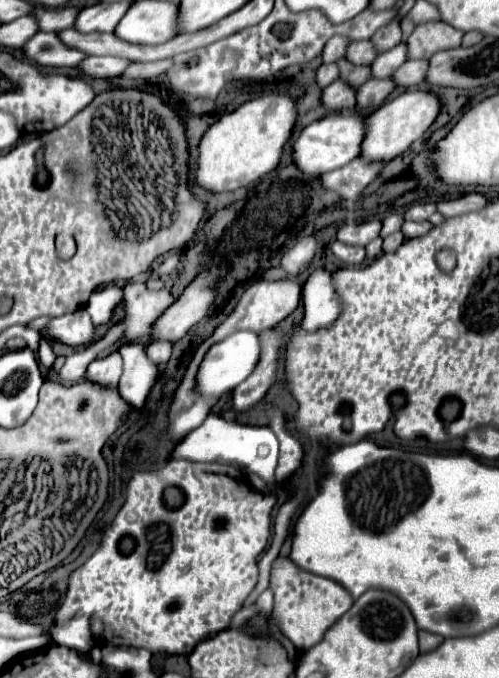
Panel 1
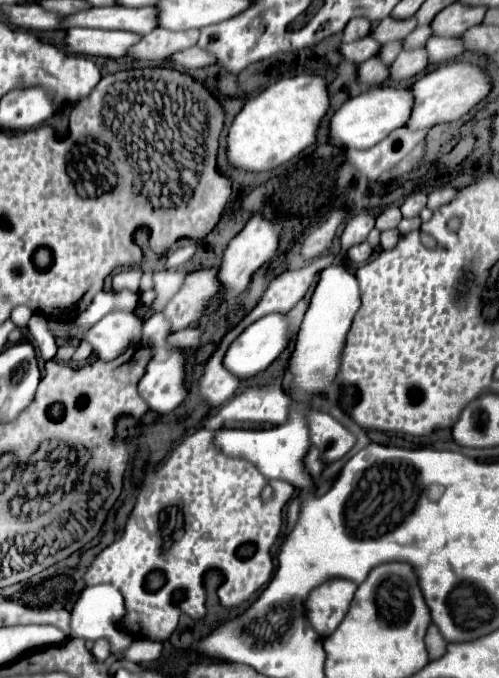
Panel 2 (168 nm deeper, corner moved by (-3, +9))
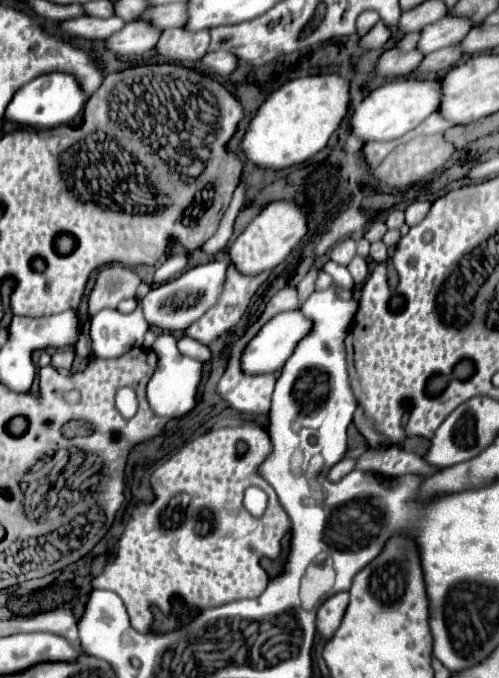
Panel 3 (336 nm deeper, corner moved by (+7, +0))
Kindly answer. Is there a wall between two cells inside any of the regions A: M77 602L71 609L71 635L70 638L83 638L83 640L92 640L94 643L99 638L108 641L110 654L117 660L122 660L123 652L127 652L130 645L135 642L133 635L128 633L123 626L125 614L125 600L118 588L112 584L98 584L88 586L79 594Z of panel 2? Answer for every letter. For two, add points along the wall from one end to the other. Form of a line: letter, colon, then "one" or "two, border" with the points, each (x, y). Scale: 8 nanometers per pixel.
A: one

